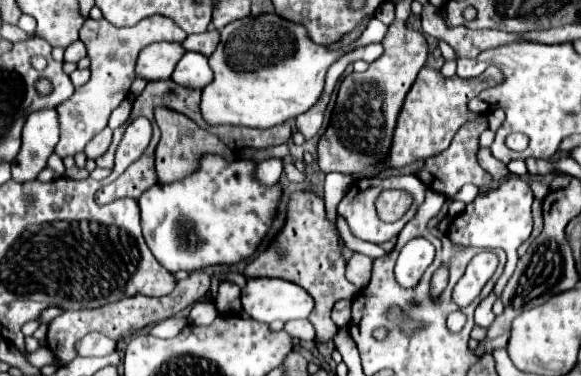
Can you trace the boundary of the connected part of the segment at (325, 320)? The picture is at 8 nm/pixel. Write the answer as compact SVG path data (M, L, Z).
M311 191L291 195L285 227L273 243L245 267L245 277L279 277L301 285L315 299L309 321L315 327L317 343L327 343L337 333L337 325L331 321L335 301L355 299L359 293L357 287L345 279L345 259L339 247L337 229L327 221L325 203Z

